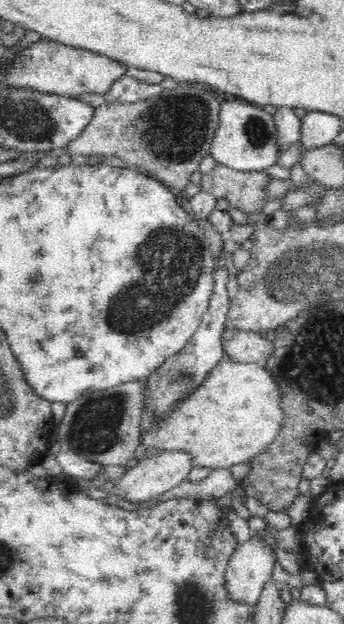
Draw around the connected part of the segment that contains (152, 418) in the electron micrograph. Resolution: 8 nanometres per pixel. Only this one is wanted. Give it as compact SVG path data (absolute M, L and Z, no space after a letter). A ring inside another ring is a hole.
M221 250L215 269L216 286L212 291L210 308L202 317L198 330L178 354L164 360L162 366L152 372L150 378L142 380L144 381L144 414L140 418L141 435L159 429L168 414L205 383L209 372L213 371L213 368L222 360L228 359L223 349L223 332L226 329L226 319L230 308L227 262L226 253Z

